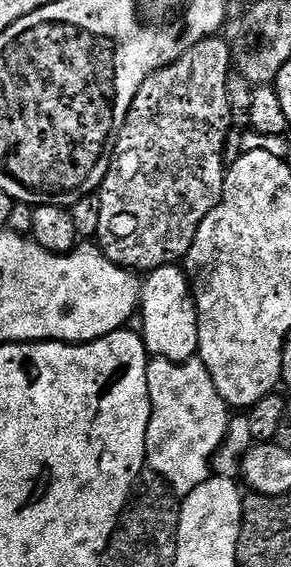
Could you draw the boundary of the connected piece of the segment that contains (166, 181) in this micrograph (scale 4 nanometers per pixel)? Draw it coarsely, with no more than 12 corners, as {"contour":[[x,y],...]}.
{"contour":[[231,43],[138,90],[98,189],[120,268],[183,261],[222,198]]}

